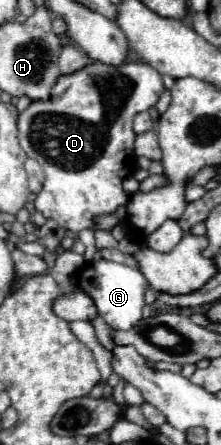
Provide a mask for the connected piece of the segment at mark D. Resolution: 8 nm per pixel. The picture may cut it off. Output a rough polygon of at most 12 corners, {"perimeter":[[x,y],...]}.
{"perimeter":[[146,62],[60,76],[18,116],[44,218],[80,232],[126,204]]}

